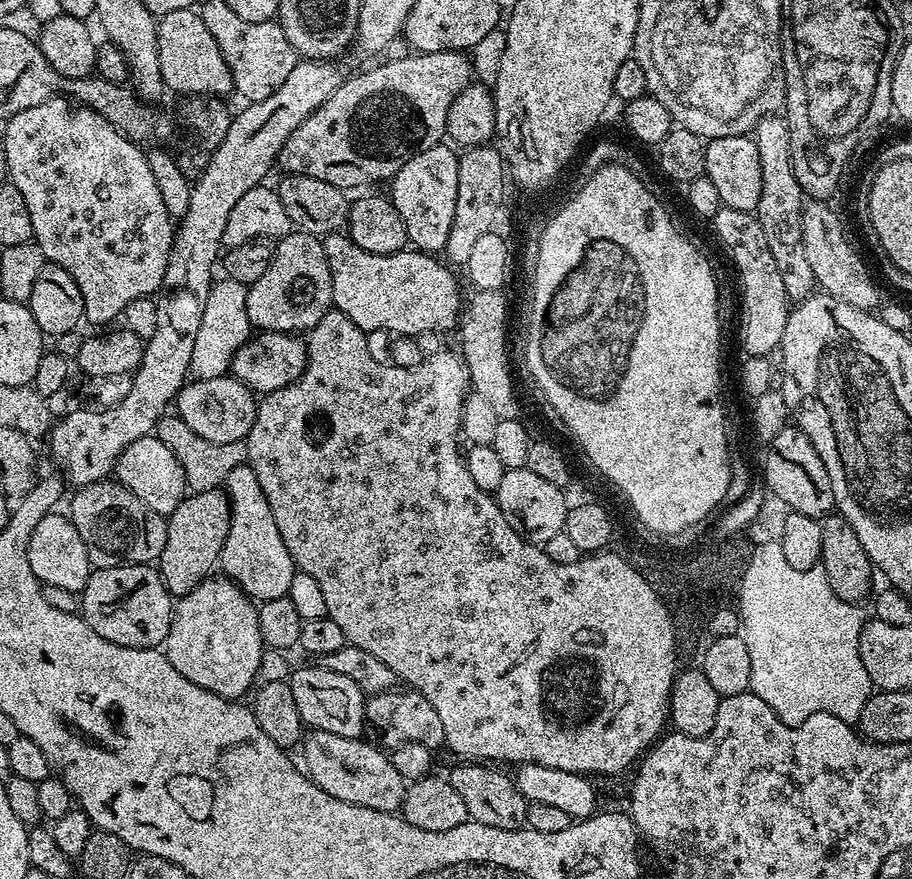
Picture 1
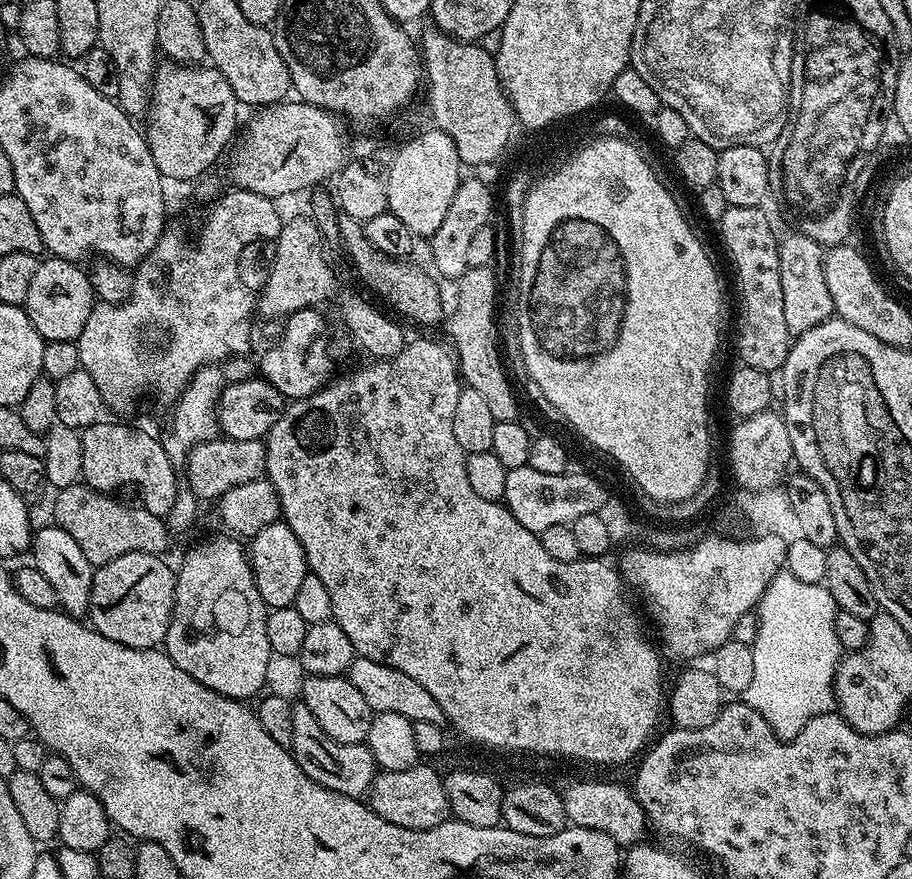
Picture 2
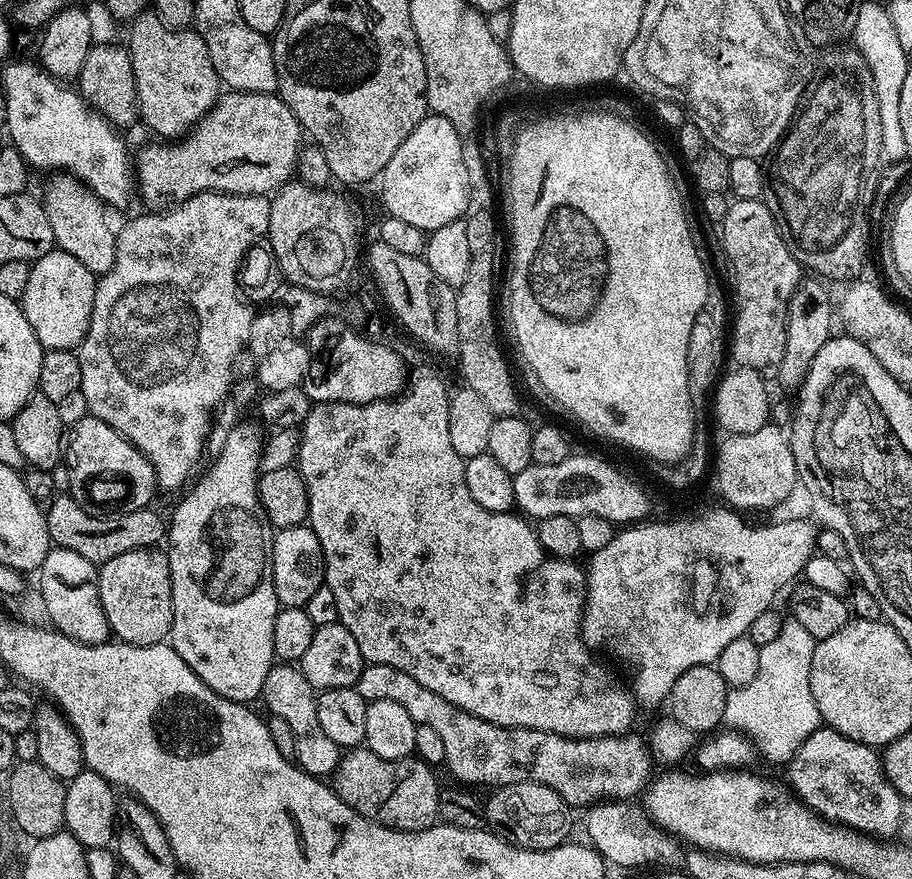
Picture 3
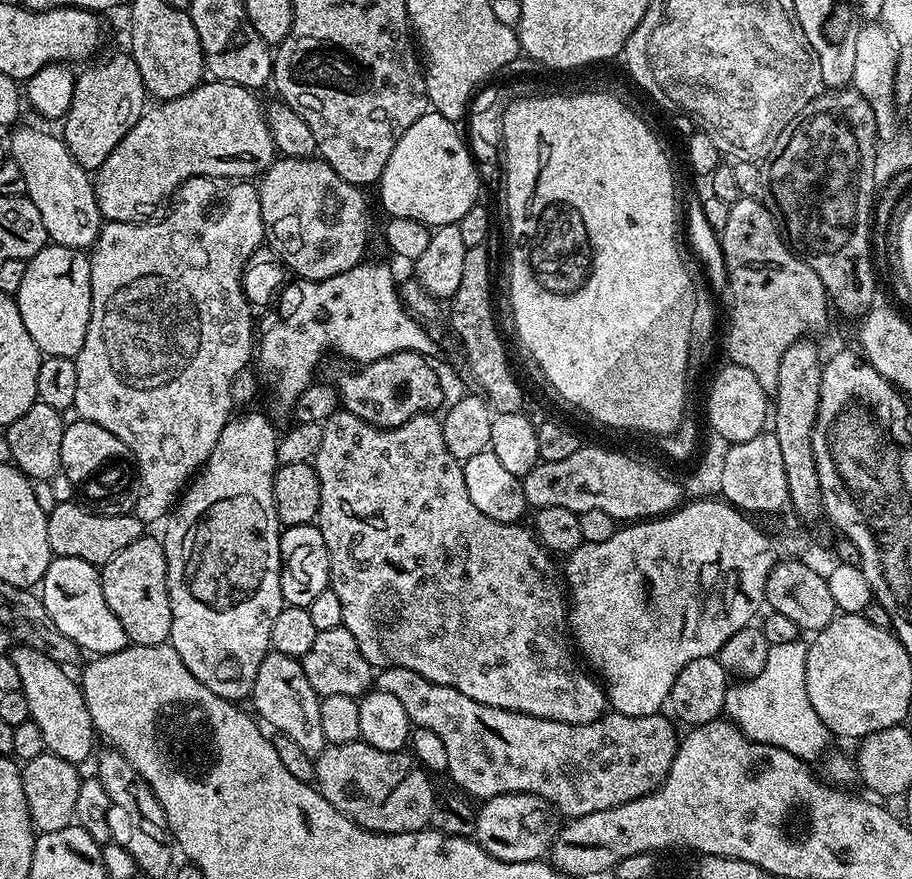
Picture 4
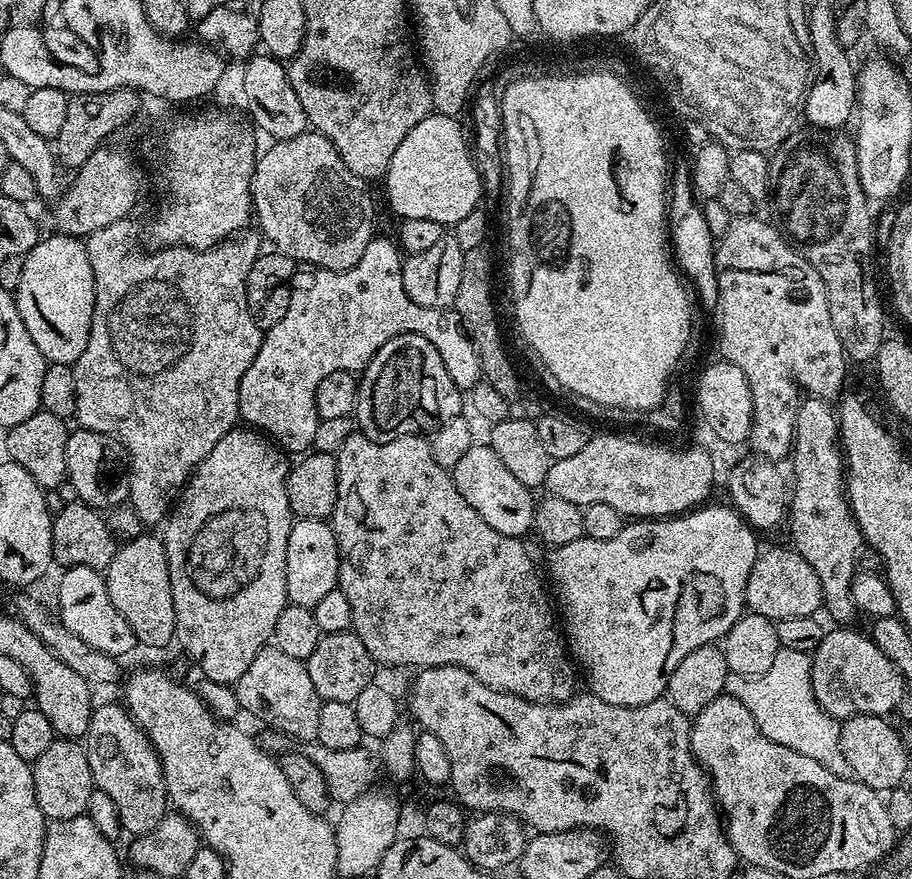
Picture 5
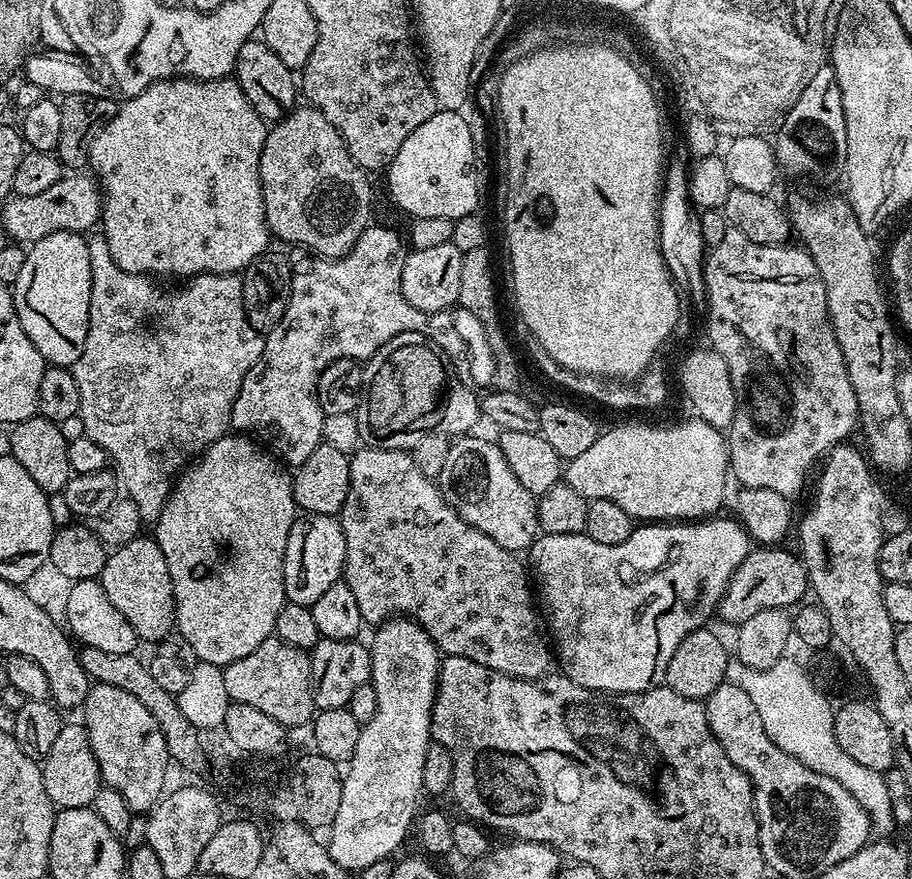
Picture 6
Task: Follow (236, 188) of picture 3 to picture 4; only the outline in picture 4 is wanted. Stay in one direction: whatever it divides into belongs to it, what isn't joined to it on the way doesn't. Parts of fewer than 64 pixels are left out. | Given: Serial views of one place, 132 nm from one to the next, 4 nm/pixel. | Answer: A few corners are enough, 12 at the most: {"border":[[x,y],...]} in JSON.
{"border":[[253,89],[149,107],[95,171],[105,221],[147,221],[192,176],[277,159]]}

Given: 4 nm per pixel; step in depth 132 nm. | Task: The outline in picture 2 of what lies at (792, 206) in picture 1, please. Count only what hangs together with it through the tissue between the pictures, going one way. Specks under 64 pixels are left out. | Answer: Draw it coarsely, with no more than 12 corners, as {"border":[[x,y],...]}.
{"border":[[778,240],[782,314],[793,337],[833,319],[825,249]]}

